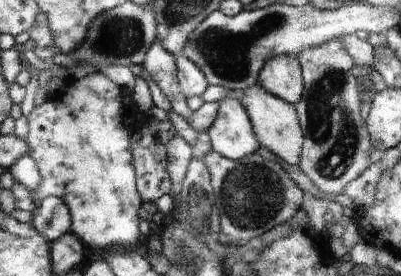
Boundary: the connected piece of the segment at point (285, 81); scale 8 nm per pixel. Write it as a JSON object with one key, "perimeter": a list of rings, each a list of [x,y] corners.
{"perimeter":[[[277,55],[262,67],[258,85],[294,105],[304,91],[301,65],[296,57]]]}

